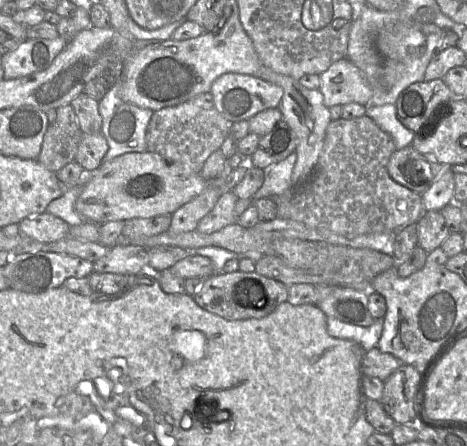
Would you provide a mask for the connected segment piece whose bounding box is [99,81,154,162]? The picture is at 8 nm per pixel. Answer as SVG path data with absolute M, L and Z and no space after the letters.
M120 81L99 101L99 112L102 116L101 133L108 144L107 153L103 158L104 162L126 153L147 151L146 131L154 111L123 101Z

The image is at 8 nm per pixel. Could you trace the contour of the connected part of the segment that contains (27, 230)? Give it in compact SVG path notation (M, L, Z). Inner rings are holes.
M43 212L24 218L19 229L21 234L35 241L52 243L67 238L70 226L61 218Z

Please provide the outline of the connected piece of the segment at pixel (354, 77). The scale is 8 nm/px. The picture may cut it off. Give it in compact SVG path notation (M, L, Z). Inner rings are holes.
M347 57L334 62L325 72L320 75L320 91L324 97L324 104L330 108L334 105L359 103L369 106L373 96L373 90L361 70Z

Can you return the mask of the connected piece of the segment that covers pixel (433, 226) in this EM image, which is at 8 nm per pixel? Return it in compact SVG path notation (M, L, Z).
M427 211L417 224L417 245L426 253L441 247L450 235L445 219L439 211Z

